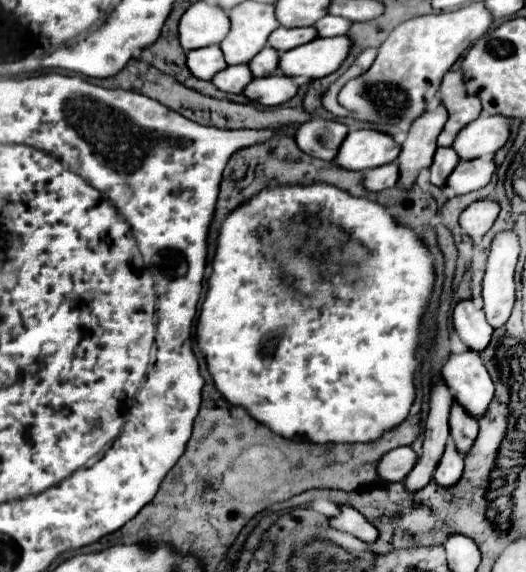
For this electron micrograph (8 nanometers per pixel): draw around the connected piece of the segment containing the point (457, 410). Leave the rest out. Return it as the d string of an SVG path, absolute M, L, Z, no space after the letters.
M456 400L450 408L450 436L454 438L454 444L458 452L468 452L474 444L474 438L478 436L478 420L470 416Z

